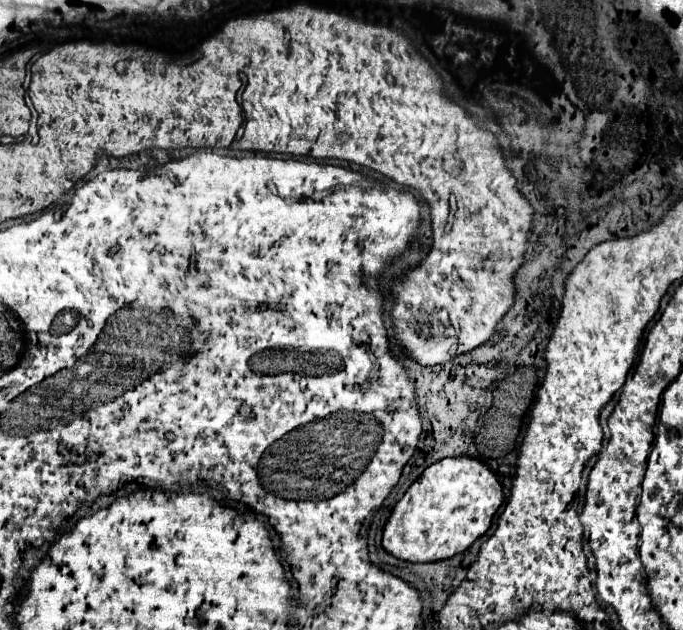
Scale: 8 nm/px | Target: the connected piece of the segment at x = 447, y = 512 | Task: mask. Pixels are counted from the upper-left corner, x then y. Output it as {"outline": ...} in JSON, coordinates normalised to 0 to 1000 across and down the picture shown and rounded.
{"outline":[[[690,722],[652,725],[652,729],[628,738],[616,751],[616,757],[596,776],[590,792],[578,802],[572,821],[564,833],[564,843],[561,843],[561,868],[572,881],[593,887],[593,890],[605,890],[605,894],[657,887],[657,884],[687,871],[693,865],[693,859],[701,856],[719,837],[719,824],[728,814],[728,808],[734,805],[734,798],[736,798],[736,770],[731,763],[728,751],[722,751],[707,729],[690,725]]]}

